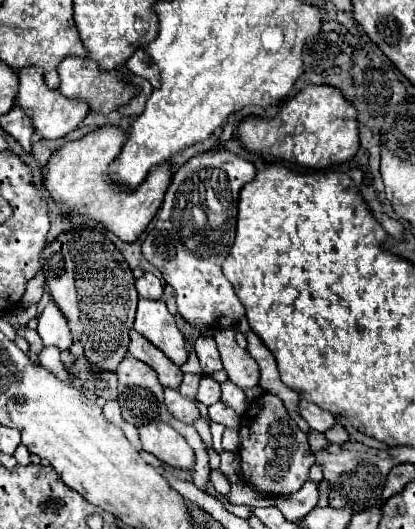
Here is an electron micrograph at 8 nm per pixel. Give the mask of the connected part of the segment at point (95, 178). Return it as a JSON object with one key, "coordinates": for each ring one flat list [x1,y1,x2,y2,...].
{"coordinates":[[101,127,77,141,65,143,49,157,45,165,45,189,63,213,93,219,121,241,133,243,147,229,161,207,163,195,171,183,171,171,169,163,165,167,153,169,153,175,149,175,149,179,137,191,121,191,121,187,113,187,113,183,105,179,105,171,107,165,117,157,117,151,121,151,123,141,125,131,117,127]]}

